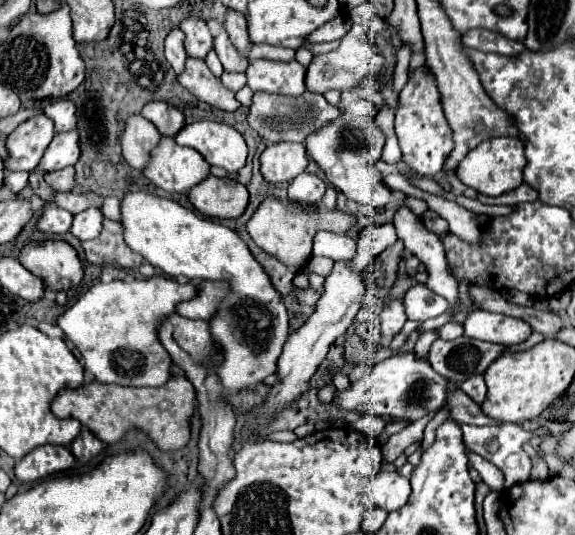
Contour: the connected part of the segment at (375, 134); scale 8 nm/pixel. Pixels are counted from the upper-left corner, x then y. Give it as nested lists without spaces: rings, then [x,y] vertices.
[[[342,113],[338,119],[326,123],[326,127],[320,127],[318,131],[314,131],[314,135],[308,135],[304,147],[306,147],[308,159],[312,159],[322,169],[326,181],[334,189],[342,191],[352,201],[366,203],[372,207],[382,207],[400,195],[398,191],[390,189],[384,183],[382,173],[378,171],[372,159],[382,155],[384,143],[386,143],[384,133],[380,131],[374,119]]]

